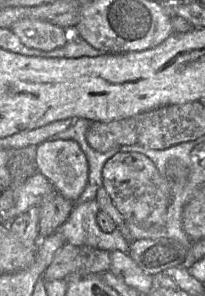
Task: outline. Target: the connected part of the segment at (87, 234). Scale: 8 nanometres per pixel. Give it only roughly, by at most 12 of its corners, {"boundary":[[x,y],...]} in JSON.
{"boundary":[[95,199],[76,204],[56,232],[72,245],[126,253],[130,243],[116,227],[96,222]]}

